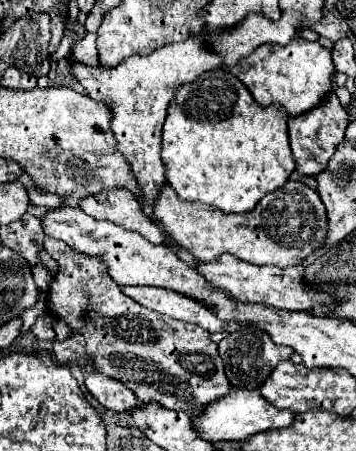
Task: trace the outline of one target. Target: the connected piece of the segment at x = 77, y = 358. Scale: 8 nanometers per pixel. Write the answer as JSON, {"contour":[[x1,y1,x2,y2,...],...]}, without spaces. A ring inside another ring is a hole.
{"contour":[[55,238,45,240,45,252,59,264,47,306,73,328,69,340,53,342,59,364,73,362,85,366,93,362,99,372,131,388,139,402,155,400,169,410,183,410,189,416,199,416,207,404,233,390,231,382,227,382,217,344,207,330,167,318,125,296,115,280,107,276,107,266,97,256,75,252,75,248],[85,312,89,320,83,320]]}

